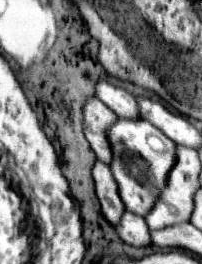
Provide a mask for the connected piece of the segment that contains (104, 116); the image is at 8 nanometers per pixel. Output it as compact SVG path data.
M89 98L83 108L83 116L85 116L83 120L85 138L89 140L93 152L105 164L111 164L113 154L111 154L107 134L109 134L109 128L117 122L115 112L111 112L111 108L107 108L99 98Z

